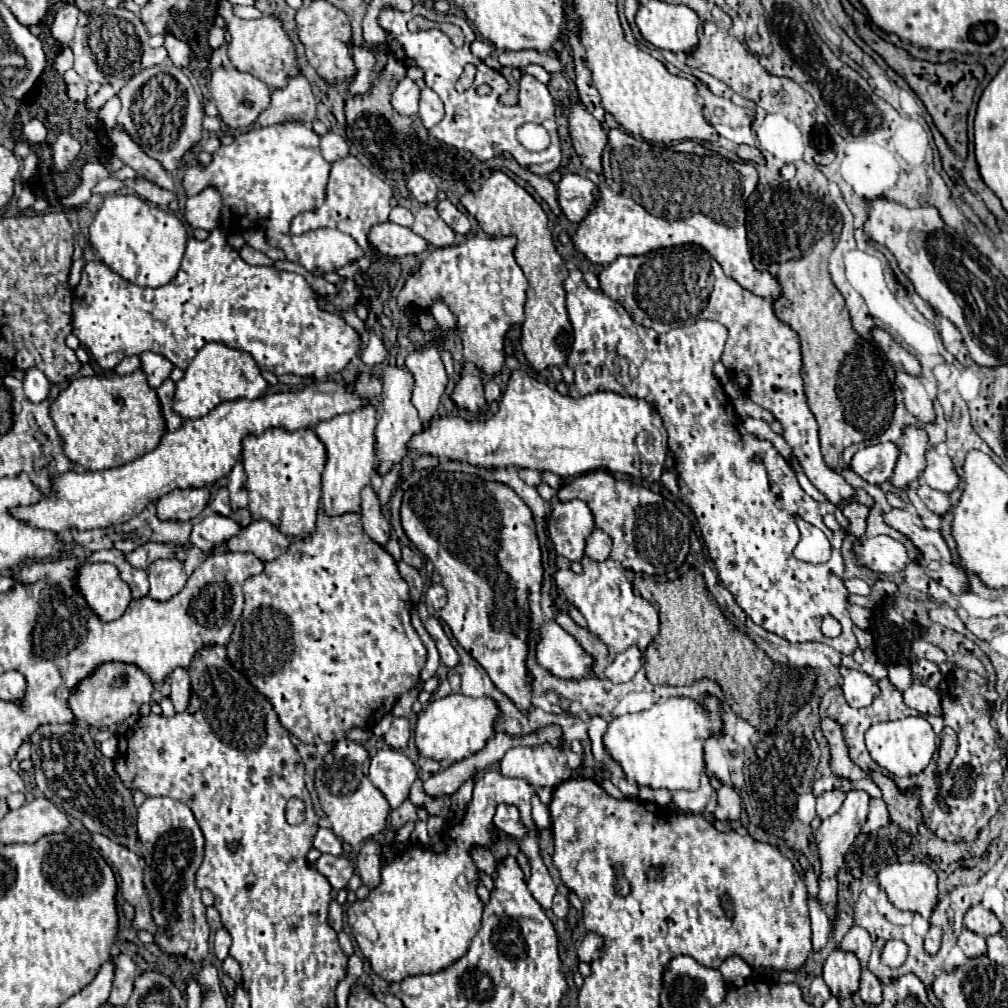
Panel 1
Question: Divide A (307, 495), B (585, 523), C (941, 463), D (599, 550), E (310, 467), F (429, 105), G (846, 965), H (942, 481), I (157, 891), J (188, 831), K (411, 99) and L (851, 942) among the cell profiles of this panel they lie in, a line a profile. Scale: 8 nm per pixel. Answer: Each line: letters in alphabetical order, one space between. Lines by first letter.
A E
B
C H
D
F
G
I J
K
L

